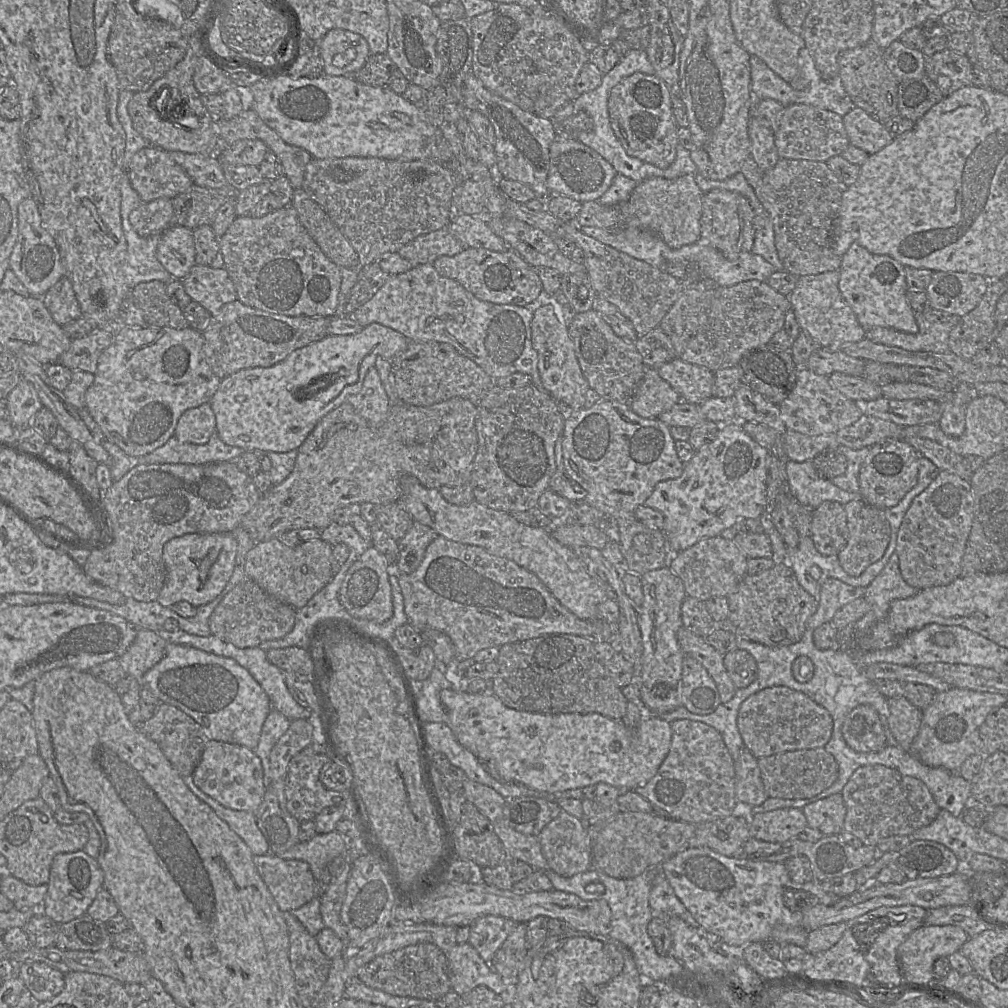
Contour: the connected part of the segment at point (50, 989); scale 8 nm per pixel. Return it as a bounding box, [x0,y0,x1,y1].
[18,962,65,1003]

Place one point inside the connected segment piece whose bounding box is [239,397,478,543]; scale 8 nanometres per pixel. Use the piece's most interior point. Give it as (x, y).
(344, 462)

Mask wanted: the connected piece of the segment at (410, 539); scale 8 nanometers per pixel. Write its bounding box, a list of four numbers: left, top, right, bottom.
[391,521,438,573]

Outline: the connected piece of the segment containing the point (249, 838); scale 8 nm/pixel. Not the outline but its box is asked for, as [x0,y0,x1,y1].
[183,775,269,856]

